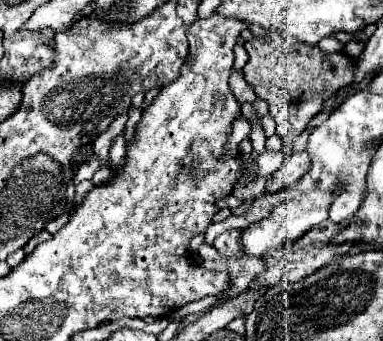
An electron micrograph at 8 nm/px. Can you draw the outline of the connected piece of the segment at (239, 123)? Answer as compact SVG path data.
M241 115L241 117L233 123L233 131L231 131L229 141L227 141L226 145L227 153L223 158L233 157L238 154L238 145L243 139L249 137L249 131L251 131L251 125L249 125L249 121Z

